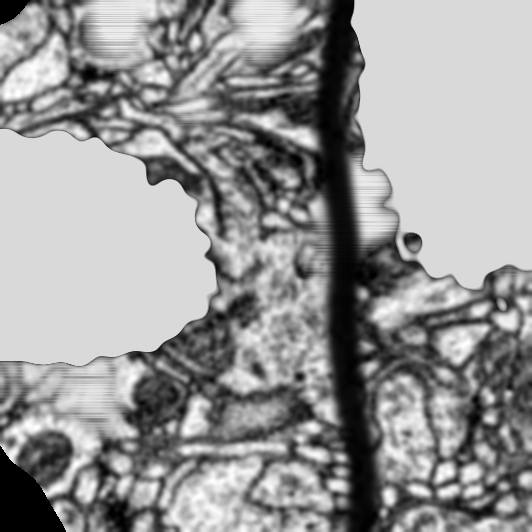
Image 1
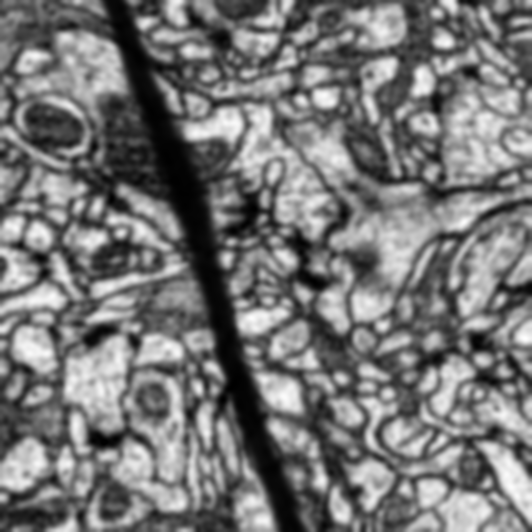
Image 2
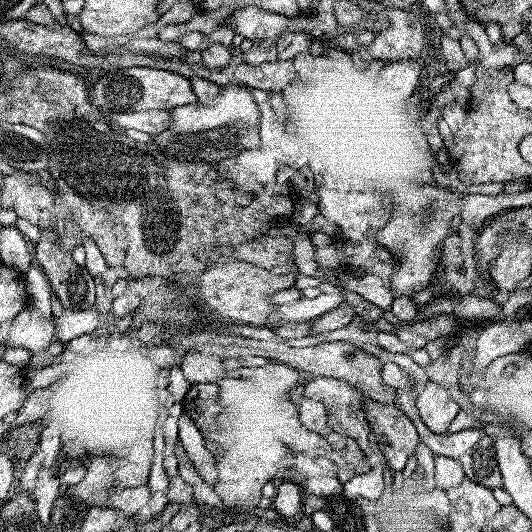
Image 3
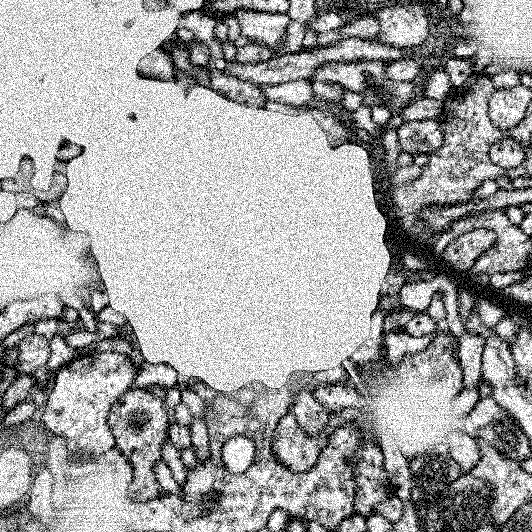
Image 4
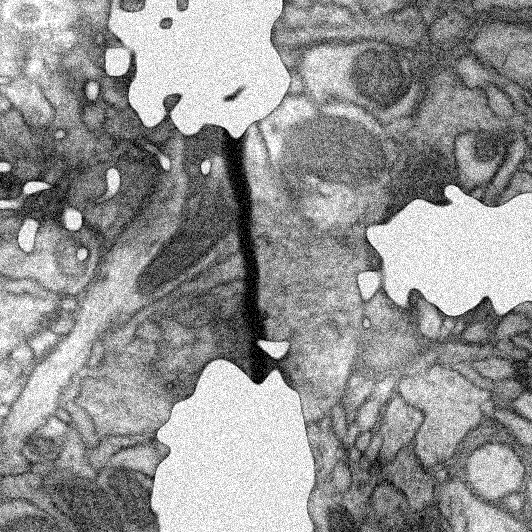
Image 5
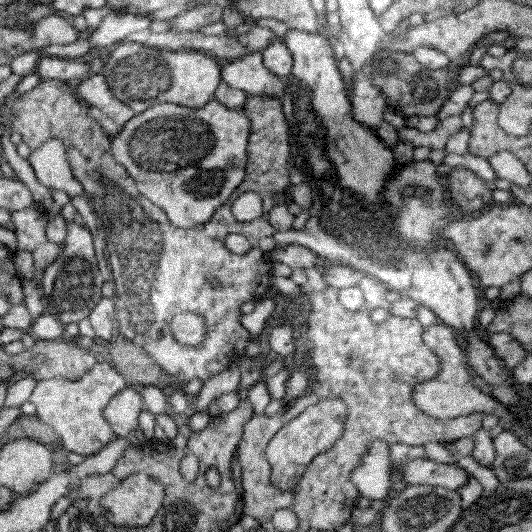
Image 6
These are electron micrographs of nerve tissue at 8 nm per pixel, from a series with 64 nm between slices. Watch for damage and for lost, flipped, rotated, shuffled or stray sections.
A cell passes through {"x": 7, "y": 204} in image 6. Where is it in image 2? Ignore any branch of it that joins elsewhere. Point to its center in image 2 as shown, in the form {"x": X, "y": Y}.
{"x": 55, "y": 190}

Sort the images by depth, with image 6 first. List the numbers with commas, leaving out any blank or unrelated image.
6, 5, 1, 4, 2, 3

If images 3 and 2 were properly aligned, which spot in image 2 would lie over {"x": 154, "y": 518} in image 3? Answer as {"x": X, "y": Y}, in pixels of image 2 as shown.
{"x": 190, "y": 524}

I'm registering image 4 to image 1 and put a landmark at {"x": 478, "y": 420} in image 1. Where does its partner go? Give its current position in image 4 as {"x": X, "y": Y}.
{"x": 399, "y": 500}

